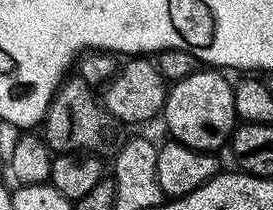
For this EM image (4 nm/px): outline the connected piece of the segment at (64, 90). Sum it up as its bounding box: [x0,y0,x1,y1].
[44,78,124,158]

